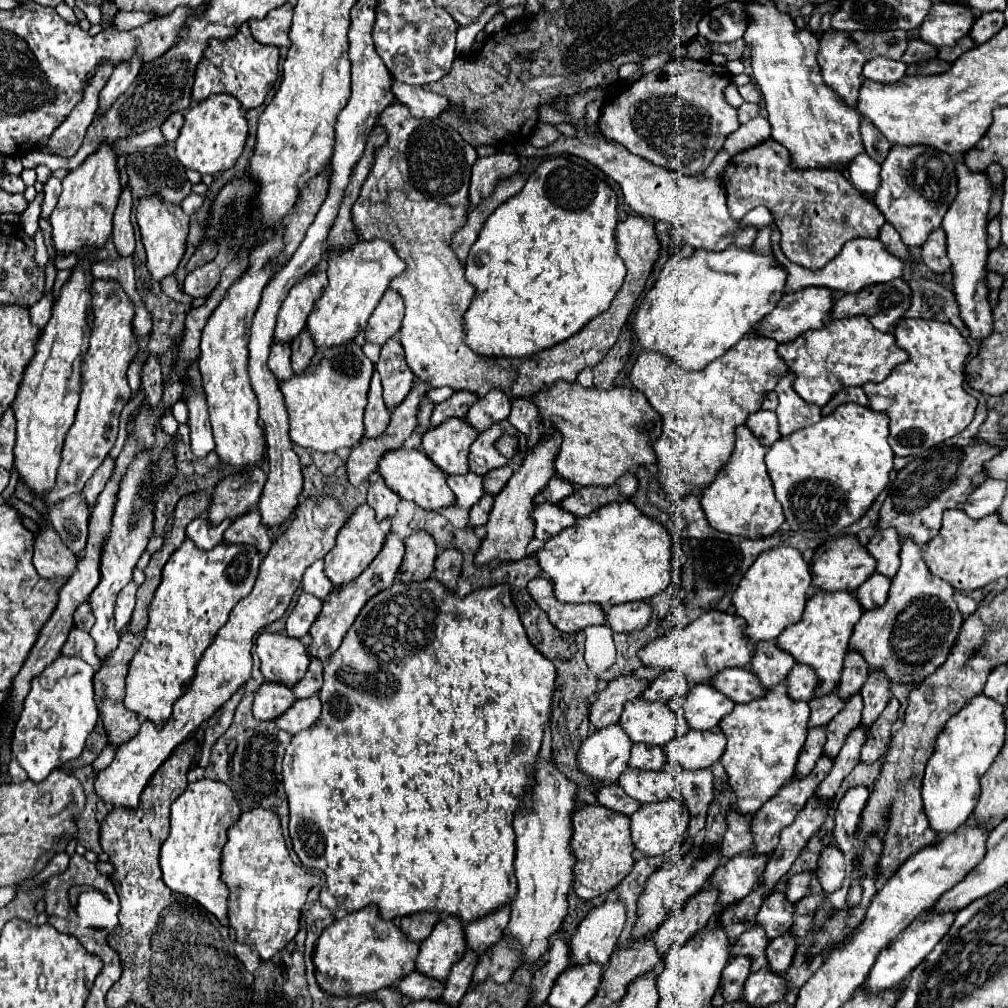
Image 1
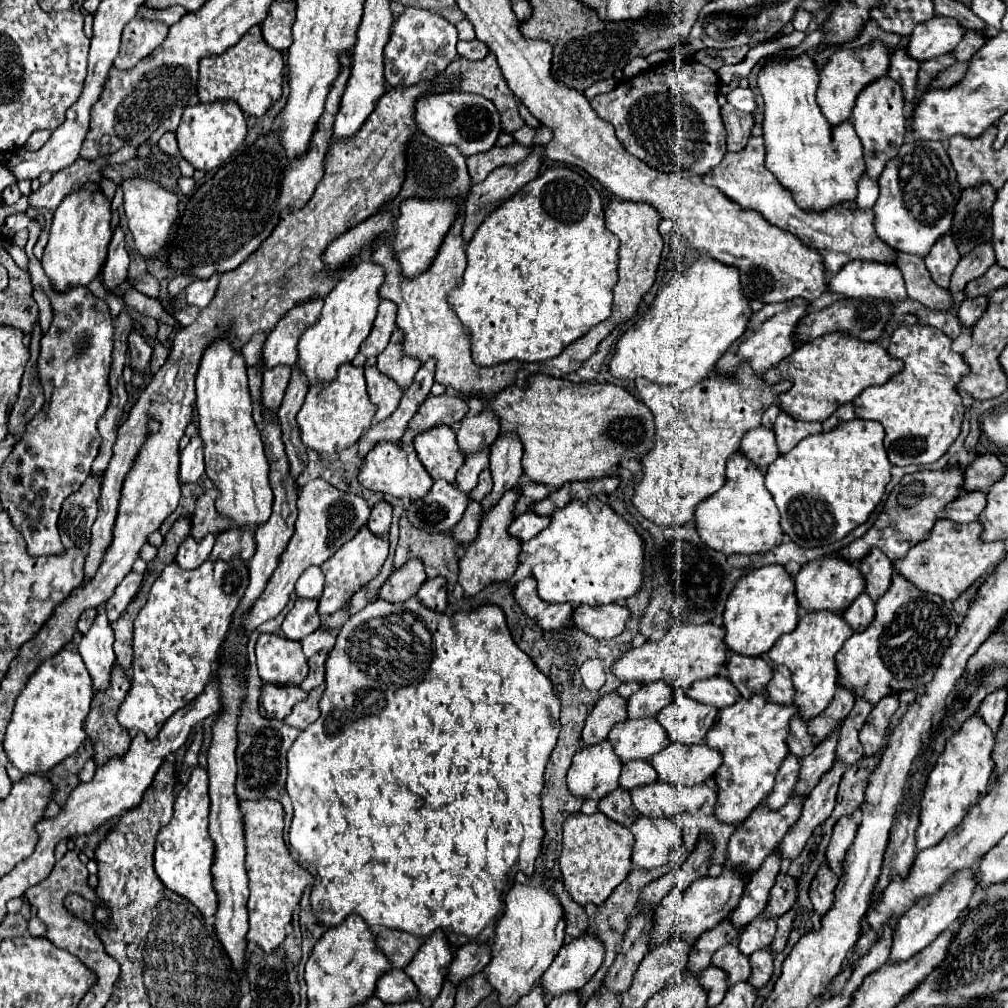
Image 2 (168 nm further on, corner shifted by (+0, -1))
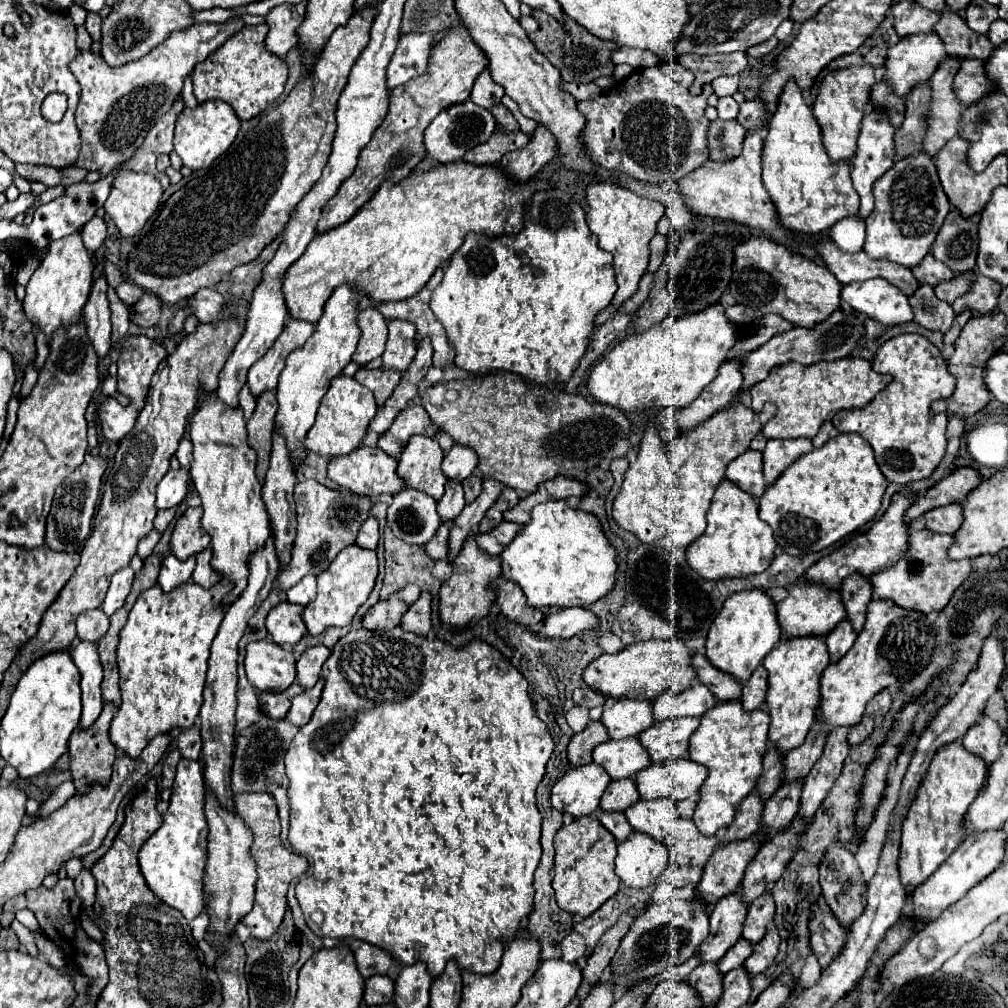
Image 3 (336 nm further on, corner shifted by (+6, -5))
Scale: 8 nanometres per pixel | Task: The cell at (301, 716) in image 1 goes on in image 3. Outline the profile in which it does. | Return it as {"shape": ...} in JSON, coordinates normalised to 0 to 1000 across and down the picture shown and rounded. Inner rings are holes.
{"shape":[[[317,672],[317,676],[315,676],[310,684],[304,684],[302,688],[298,688],[298,689],[290,695],[290,701],[288,701],[286,709],[284,709],[284,713],[286,713],[290,719],[302,721],[302,719],[308,715],[308,711],[310,711],[313,699],[315,699],[315,695],[317,695],[319,682],[321,682],[321,674]]]}

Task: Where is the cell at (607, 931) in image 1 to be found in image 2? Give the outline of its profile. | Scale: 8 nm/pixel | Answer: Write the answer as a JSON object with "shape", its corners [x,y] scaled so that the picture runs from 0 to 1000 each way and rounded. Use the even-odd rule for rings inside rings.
{"shape":[[[577,928],[565,938],[560,938],[548,957],[536,969],[542,993],[560,985],[575,983],[593,963],[597,951],[599,938],[587,928]]]}

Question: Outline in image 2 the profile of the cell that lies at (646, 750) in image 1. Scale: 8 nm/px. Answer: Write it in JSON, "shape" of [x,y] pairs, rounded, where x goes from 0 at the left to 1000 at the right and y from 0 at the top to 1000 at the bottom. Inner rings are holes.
{"shape":[[[625,755],[625,759],[619,759],[617,761],[617,769],[615,769],[615,781],[621,783],[621,785],[627,785],[631,781],[637,781],[637,779],[643,779],[643,777],[649,777],[651,775],[651,767],[649,767],[649,761],[641,755]]]}

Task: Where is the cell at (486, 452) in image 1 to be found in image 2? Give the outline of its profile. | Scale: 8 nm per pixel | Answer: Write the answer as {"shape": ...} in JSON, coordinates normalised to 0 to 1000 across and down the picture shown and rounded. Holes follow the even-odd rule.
{"shape":[[[478,445],[478,449],[470,449],[460,457],[460,461],[452,469],[452,485],[454,487],[466,489],[472,483],[476,467],[484,463],[484,449],[486,449],[484,445]]]}

